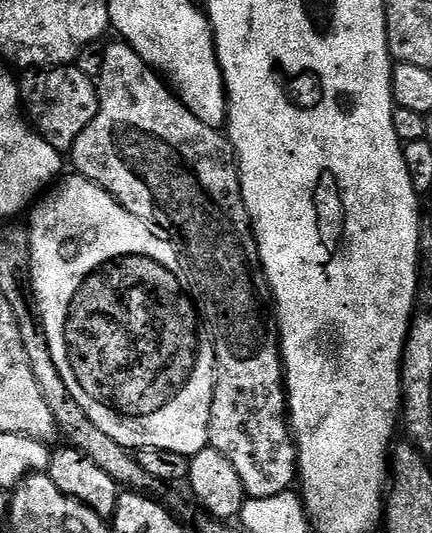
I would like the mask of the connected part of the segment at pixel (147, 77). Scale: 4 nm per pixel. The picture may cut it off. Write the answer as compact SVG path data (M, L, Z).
M120 40L111 41L105 47L103 56L103 72L100 78L95 82L97 96L99 98L99 112L83 132L79 132L79 140L75 140L71 151L73 157L73 166L80 177L91 180L96 186L102 186L115 201L127 212L139 216L143 221L148 222L150 226L158 231L164 232L170 239L179 243L188 265L201 277L201 286L205 289L205 294L209 297L209 306L213 309L213 315L207 318L207 322L213 325L211 337L217 352L217 383L213 393L213 403L211 404L211 420L209 421L209 445L213 446L231 464L235 467L235 472L239 472L239 478L243 480L245 493L250 498L266 498L267 496L279 496L290 489L289 486L298 481L297 476L297 443L293 440L293 432L289 425L289 400L285 393L285 368L281 355L281 344L278 335L274 333L275 314L270 307L273 306L273 294L269 290L269 281L265 275L265 269L259 256L257 247L257 238L253 235L253 225L249 219L249 213L245 207L244 194L241 191L241 168L237 165L237 153L233 151L233 145L230 144L228 137L218 127L203 124L199 116L195 116L188 110L176 93L167 85L166 79L158 74L152 66L148 66L125 42Z

